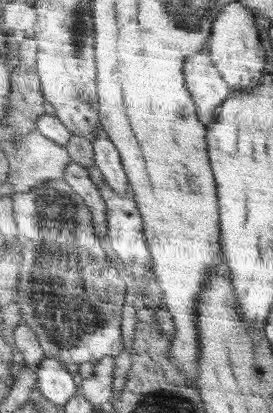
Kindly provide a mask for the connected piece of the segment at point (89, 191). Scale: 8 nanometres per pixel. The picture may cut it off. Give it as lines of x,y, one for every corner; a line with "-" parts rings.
72,162
67,169
65,179
86,200
93,211
96,234
110,237
108,204
100,187
93,182
87,167
79,162

